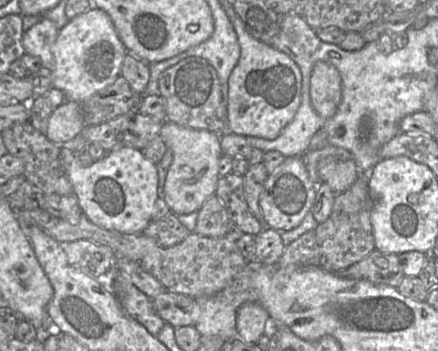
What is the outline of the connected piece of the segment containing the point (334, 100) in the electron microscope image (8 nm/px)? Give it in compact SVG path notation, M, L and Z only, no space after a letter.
M319 61L314 65L310 79L311 104L323 119L333 117L342 100L342 80L330 63Z

